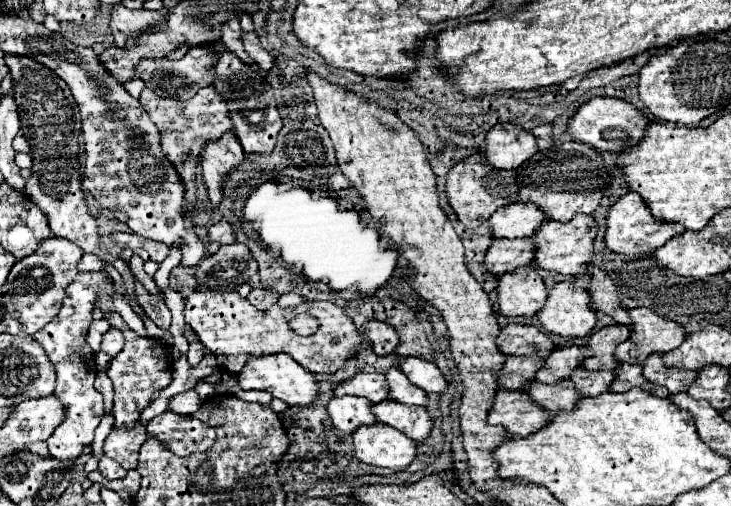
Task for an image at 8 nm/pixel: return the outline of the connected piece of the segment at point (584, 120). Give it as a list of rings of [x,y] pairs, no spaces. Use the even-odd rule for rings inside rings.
[[[592,97],[590,101],[582,103],[578,107],[578,111],[568,119],[566,133],[570,135],[570,139],[586,143],[586,145],[594,147],[596,151],[620,153],[626,147],[634,145],[634,143],[626,143],[626,139],[644,135],[646,125],[648,125],[648,119],[634,105],[614,99],[614,97]]]

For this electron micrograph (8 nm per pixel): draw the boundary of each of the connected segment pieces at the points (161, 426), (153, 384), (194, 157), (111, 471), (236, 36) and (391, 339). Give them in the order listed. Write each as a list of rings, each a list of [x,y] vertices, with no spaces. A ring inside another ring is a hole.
[[[168,410],[154,417],[146,431],[148,435],[158,437],[172,453],[180,457],[196,451],[208,451],[216,443],[216,431],[212,427]]]
[[[132,331],[126,339],[124,349],[110,361],[108,377],[114,385],[114,425],[132,427],[138,421],[140,411],[150,403],[150,395],[156,389],[164,389],[172,381],[172,349],[156,337],[136,337]]]
[[[204,87],[200,89],[192,99],[188,101],[176,101],[176,99],[166,99],[166,97],[158,97],[152,89],[144,89],[140,95],[140,103],[146,109],[146,113],[150,115],[152,123],[160,129],[162,135],[162,149],[168,155],[168,159],[174,163],[174,167],[178,169],[182,181],[186,183],[186,213],[192,211],[194,203],[202,201],[204,209],[194,217],[194,225],[206,227],[212,223],[212,205],[206,193],[206,185],[200,179],[200,151],[204,147],[206,141],[214,141],[218,139],[222,133],[226,131],[234,131],[232,129],[232,121],[230,121],[230,113],[224,105],[224,99],[220,97],[218,91],[214,91],[214,87]]]
[[[104,455],[100,461],[102,461],[102,475],[108,479],[121,479],[126,476],[127,471],[123,467],[120,467],[120,463],[116,463],[114,459]]]
[[[230,19],[228,23],[224,23],[224,27],[222,27],[220,31],[222,31],[222,43],[224,43],[224,47],[230,49],[232,53],[236,53],[244,63],[252,65],[250,57],[244,53],[244,47],[242,47],[242,43],[240,43],[240,33],[242,33],[242,29],[240,29],[238,19]]]
[[[370,319],[366,323],[364,337],[370,341],[376,355],[388,355],[398,345],[398,335],[396,335],[394,327],[384,321],[378,321],[378,319]]]

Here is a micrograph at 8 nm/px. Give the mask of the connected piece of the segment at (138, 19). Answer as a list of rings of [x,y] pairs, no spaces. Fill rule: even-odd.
[[[124,5],[114,7],[112,11],[112,35],[118,47],[126,47],[130,33],[141,33],[154,25],[164,23],[164,15],[158,11],[144,11],[144,9],[126,9]]]

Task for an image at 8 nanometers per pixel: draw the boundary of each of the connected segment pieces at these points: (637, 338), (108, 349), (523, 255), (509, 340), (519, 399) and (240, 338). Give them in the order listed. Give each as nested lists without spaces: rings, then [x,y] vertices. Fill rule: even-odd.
[[[648,307],[628,309],[628,315],[632,319],[632,337],[616,347],[614,357],[618,363],[640,365],[650,353],[666,353],[676,349],[686,337],[678,323],[656,315]]]
[[[110,329],[104,333],[104,353],[108,355],[116,355],[120,349],[122,349],[122,343],[124,343],[124,335],[118,331],[118,329]]]
[[[494,239],[484,255],[484,265],[492,275],[514,271],[520,265],[534,261],[534,243],[526,239]]]
[[[510,323],[500,329],[496,337],[496,345],[504,355],[540,355],[544,357],[550,349],[554,349],[548,333],[532,325]]]
[[[498,389],[486,421],[490,425],[502,425],[506,433],[526,437],[536,433],[548,423],[550,415],[528,399],[522,391]]]
[[[194,291],[184,299],[186,323],[196,331],[200,341],[218,359],[218,367],[224,371],[240,373],[246,357],[242,355],[268,355],[268,353],[288,353],[310,373],[334,373],[344,367],[344,361],[352,357],[362,343],[358,329],[352,319],[344,315],[342,307],[330,301],[304,301],[296,307],[272,305],[260,311],[250,305],[248,299],[240,297],[238,291]],[[308,313],[320,325],[318,331],[302,337],[290,329],[290,319]]]

